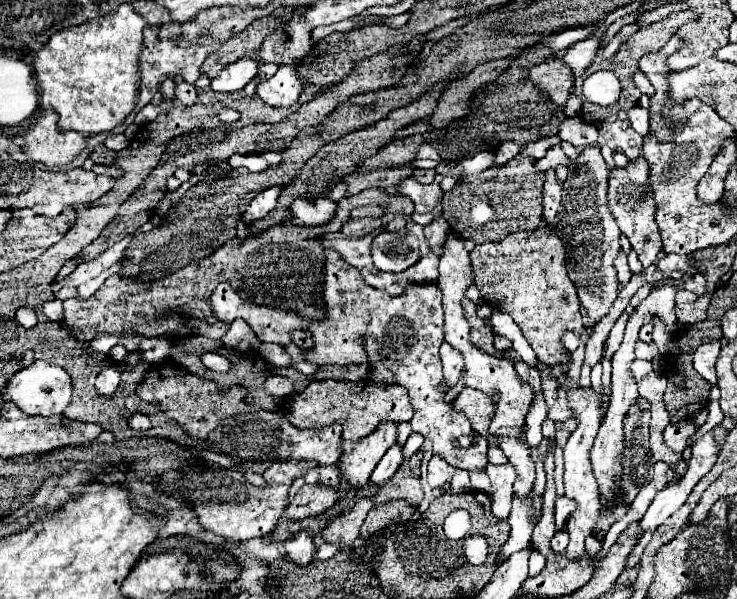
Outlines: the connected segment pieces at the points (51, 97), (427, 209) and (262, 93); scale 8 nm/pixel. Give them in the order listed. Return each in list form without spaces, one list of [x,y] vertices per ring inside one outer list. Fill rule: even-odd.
[[[121,3],[115,13],[53,33],[35,53],[33,69],[41,87],[41,107],[59,113],[59,129],[95,135],[111,131],[133,111],[143,27],[145,19],[133,11],[133,5]]]
[[[436,174],[436,178],[430,185],[421,185],[413,177],[405,177],[397,189],[401,195],[407,195],[415,203],[415,211],[411,215],[411,221],[419,225],[431,223],[435,217],[441,215],[441,191],[440,183],[443,176]]]
[[[281,65],[269,81],[259,83],[255,89],[259,99],[271,107],[291,107],[297,103],[303,91],[305,83],[299,77],[295,65]]]

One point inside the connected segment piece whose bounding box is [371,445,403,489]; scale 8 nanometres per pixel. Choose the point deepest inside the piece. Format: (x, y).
(392, 459)

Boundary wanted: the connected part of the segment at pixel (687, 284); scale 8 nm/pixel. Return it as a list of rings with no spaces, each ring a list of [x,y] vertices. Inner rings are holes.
[[[697,273],[697,275],[693,275],[691,279],[687,279],[687,281],[683,281],[681,279],[681,283],[683,283],[683,287],[687,289],[687,291],[693,291],[693,293],[703,293],[703,289],[705,289],[705,281],[703,281],[703,275],[701,273]]]

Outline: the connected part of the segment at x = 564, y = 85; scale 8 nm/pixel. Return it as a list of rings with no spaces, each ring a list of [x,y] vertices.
[[[549,55],[543,63],[527,69],[527,81],[539,87],[555,105],[565,105],[565,101],[571,95],[573,71],[567,65],[563,65],[561,59]]]

